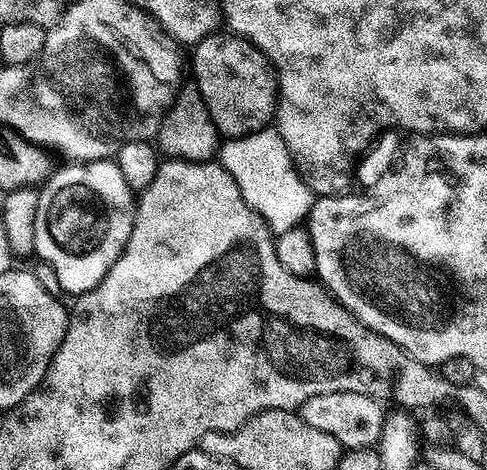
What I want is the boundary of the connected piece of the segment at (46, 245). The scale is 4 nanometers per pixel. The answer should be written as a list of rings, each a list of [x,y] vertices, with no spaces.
[[[111,159],[72,162],[69,168],[53,171],[39,189],[38,210],[34,218],[35,255],[41,261],[50,264],[58,274],[58,282],[65,293],[79,294],[96,288],[102,278],[118,262],[126,242],[130,238],[130,230],[134,226],[137,201],[130,186],[126,186],[126,178],[122,178],[122,170]]]

